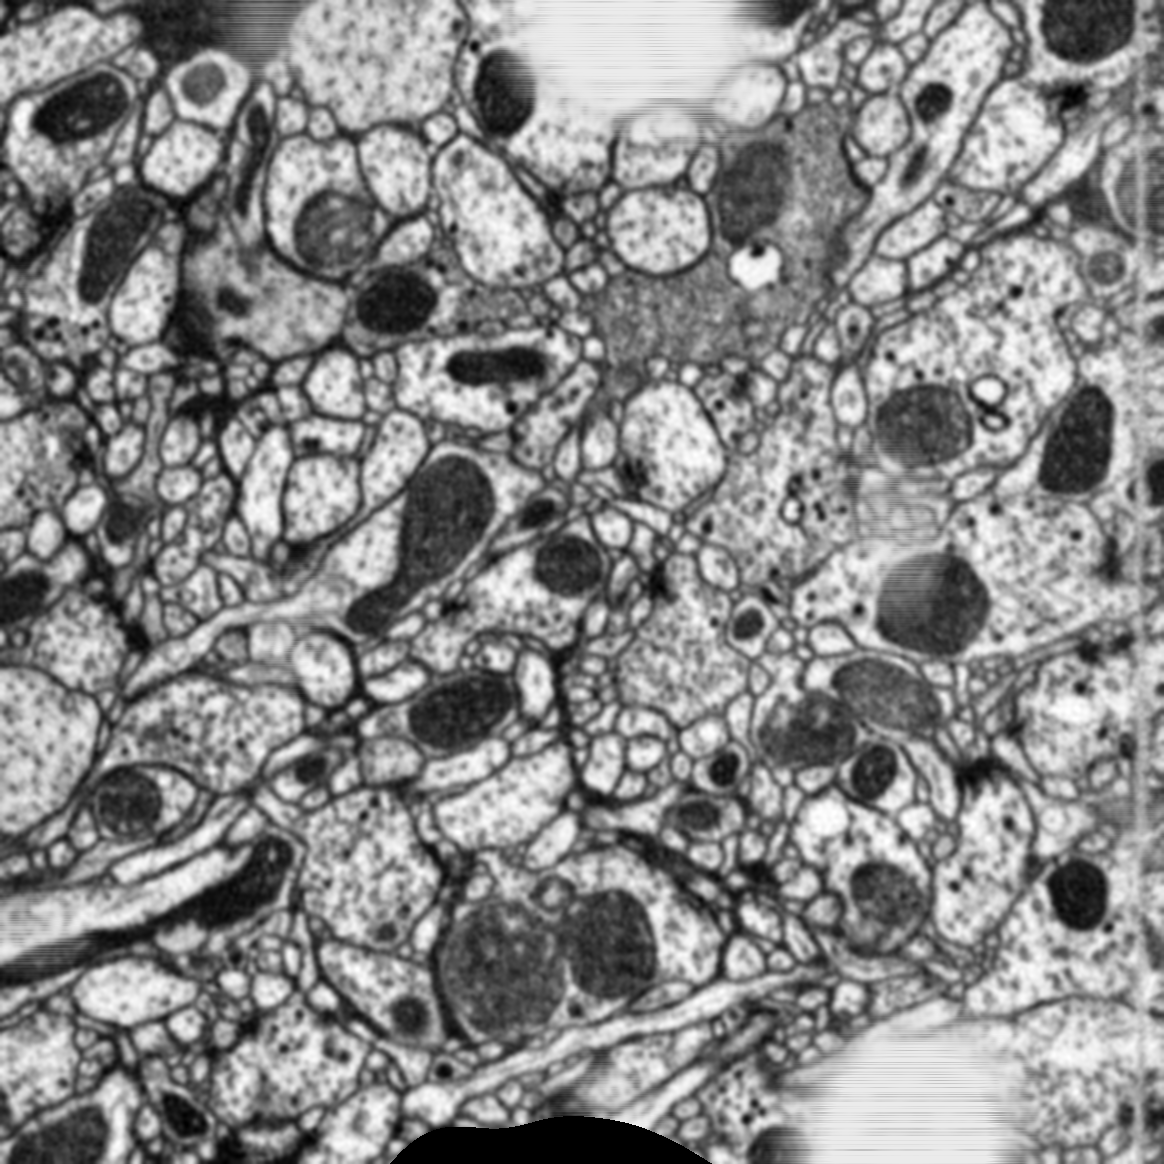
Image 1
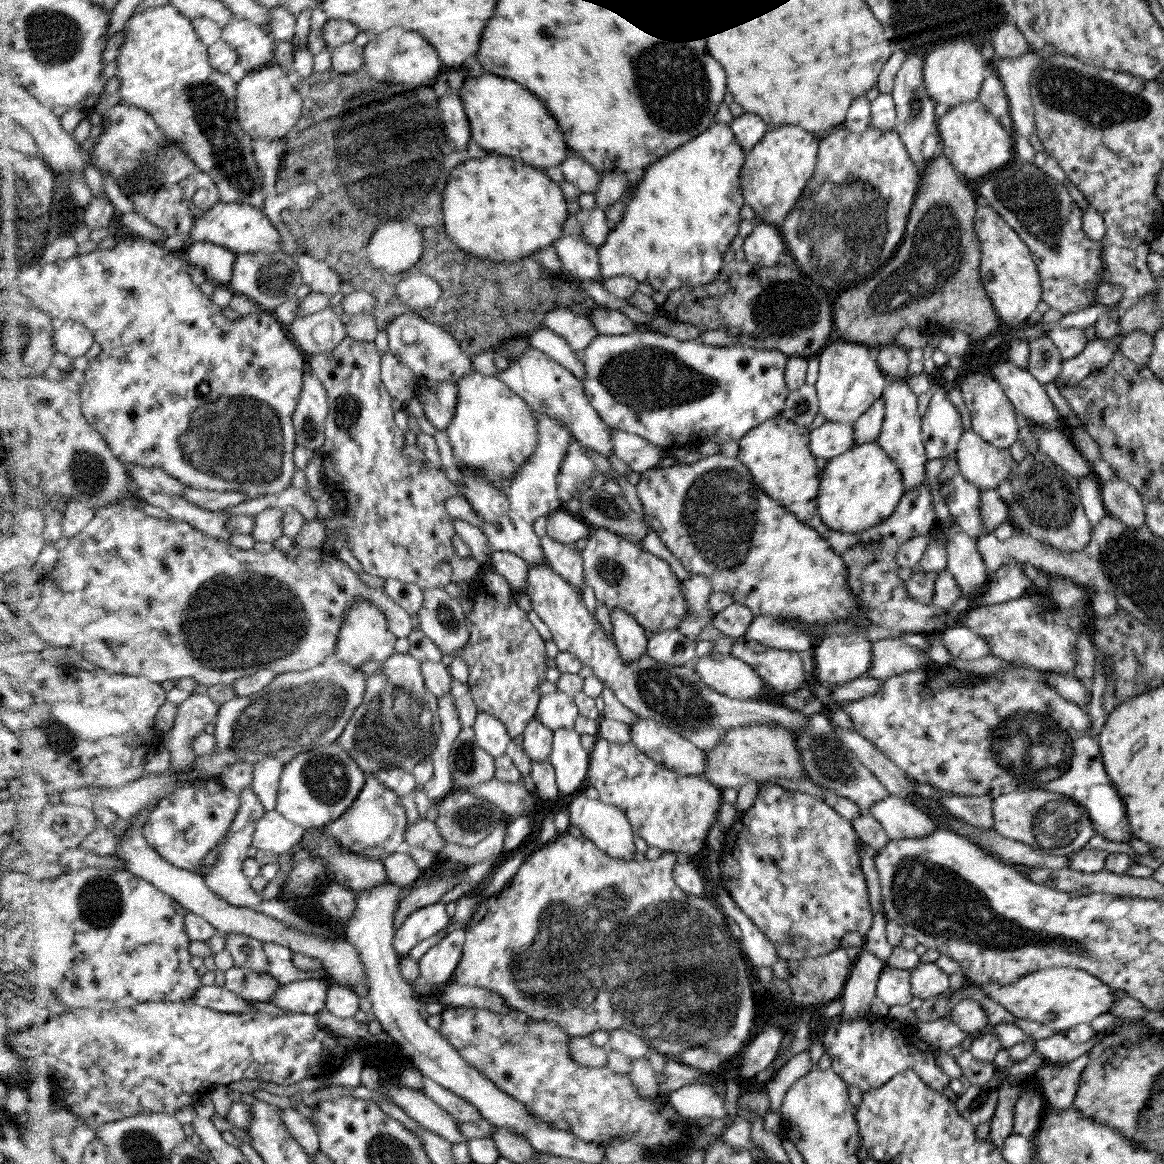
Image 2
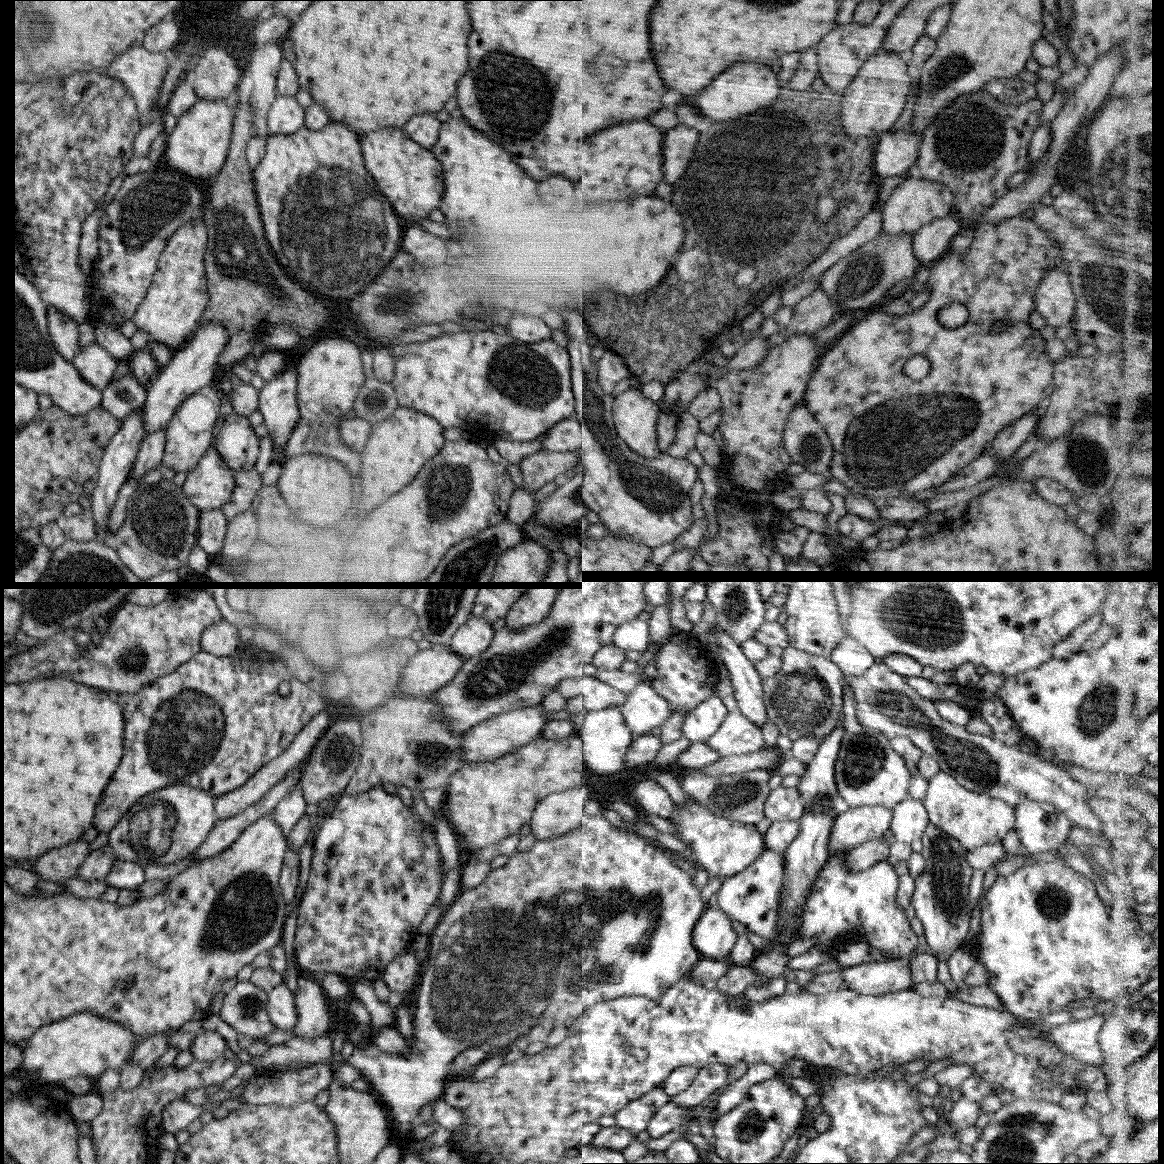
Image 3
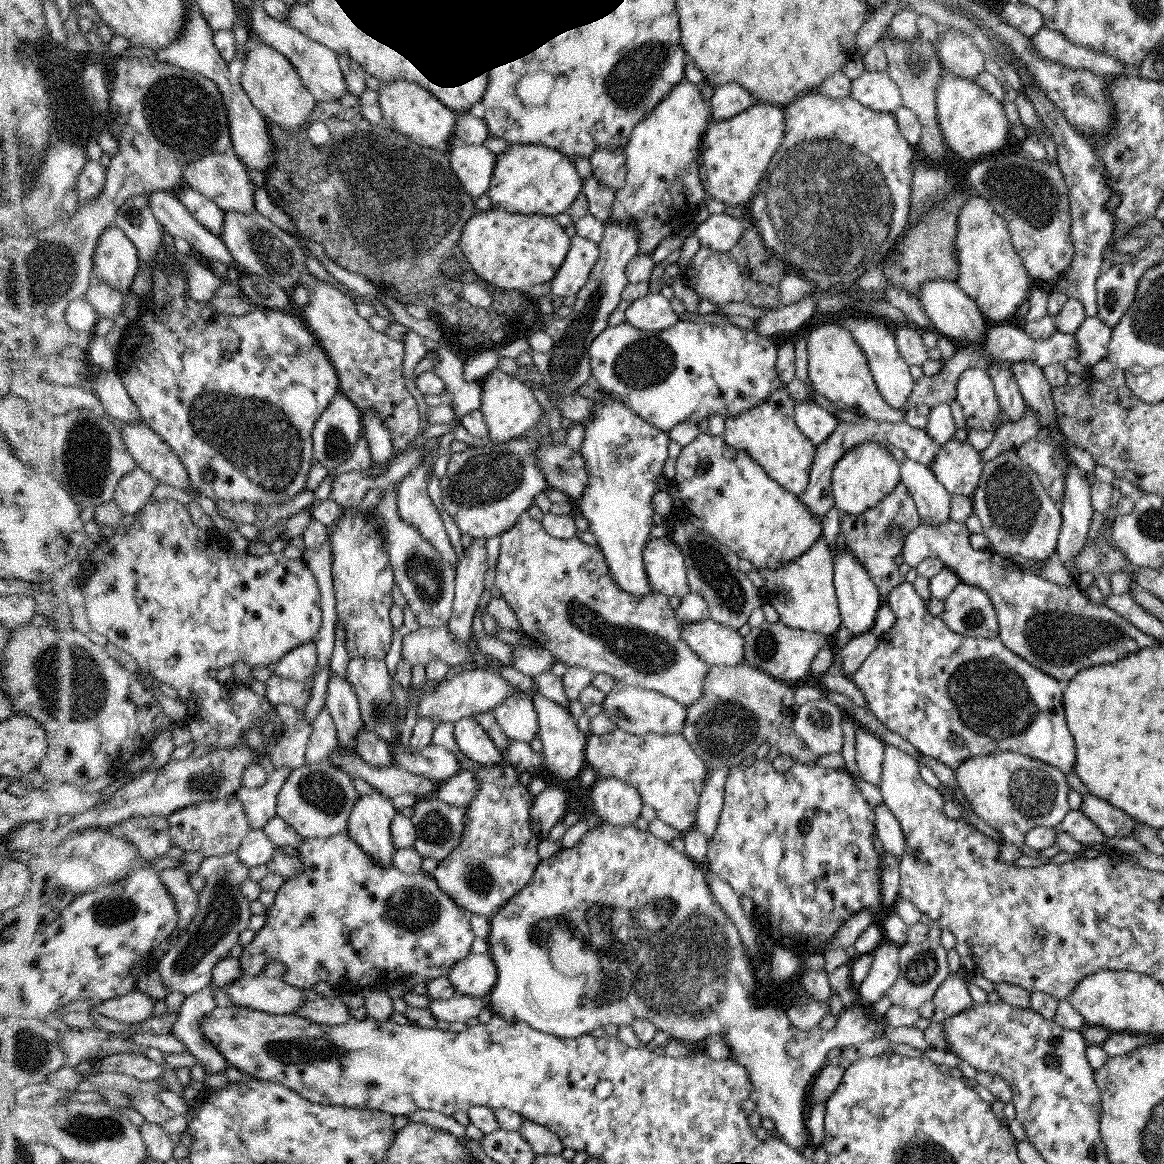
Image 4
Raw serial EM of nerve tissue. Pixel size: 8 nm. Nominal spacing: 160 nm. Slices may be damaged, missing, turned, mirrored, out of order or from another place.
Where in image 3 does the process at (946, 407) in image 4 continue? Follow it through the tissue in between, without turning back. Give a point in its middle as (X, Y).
(239, 447)

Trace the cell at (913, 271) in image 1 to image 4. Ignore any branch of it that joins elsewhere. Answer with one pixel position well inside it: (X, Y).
(205, 213)

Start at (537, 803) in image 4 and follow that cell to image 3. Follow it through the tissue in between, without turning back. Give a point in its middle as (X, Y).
(654, 801)

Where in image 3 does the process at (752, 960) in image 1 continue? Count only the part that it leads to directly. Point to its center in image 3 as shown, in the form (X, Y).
(714, 933)

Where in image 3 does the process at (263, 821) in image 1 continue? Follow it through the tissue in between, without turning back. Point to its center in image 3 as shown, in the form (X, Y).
(289, 811)

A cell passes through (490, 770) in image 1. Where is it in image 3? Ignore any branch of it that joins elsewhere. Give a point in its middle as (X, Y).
(495, 737)

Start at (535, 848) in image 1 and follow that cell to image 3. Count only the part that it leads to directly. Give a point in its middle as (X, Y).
(560, 814)

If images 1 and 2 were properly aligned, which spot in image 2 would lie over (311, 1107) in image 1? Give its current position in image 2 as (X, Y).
(864, 1107)

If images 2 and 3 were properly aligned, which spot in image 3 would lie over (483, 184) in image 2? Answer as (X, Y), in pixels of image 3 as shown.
(650, 223)

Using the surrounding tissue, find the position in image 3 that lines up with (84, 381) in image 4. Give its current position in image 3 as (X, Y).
(1075, 382)

